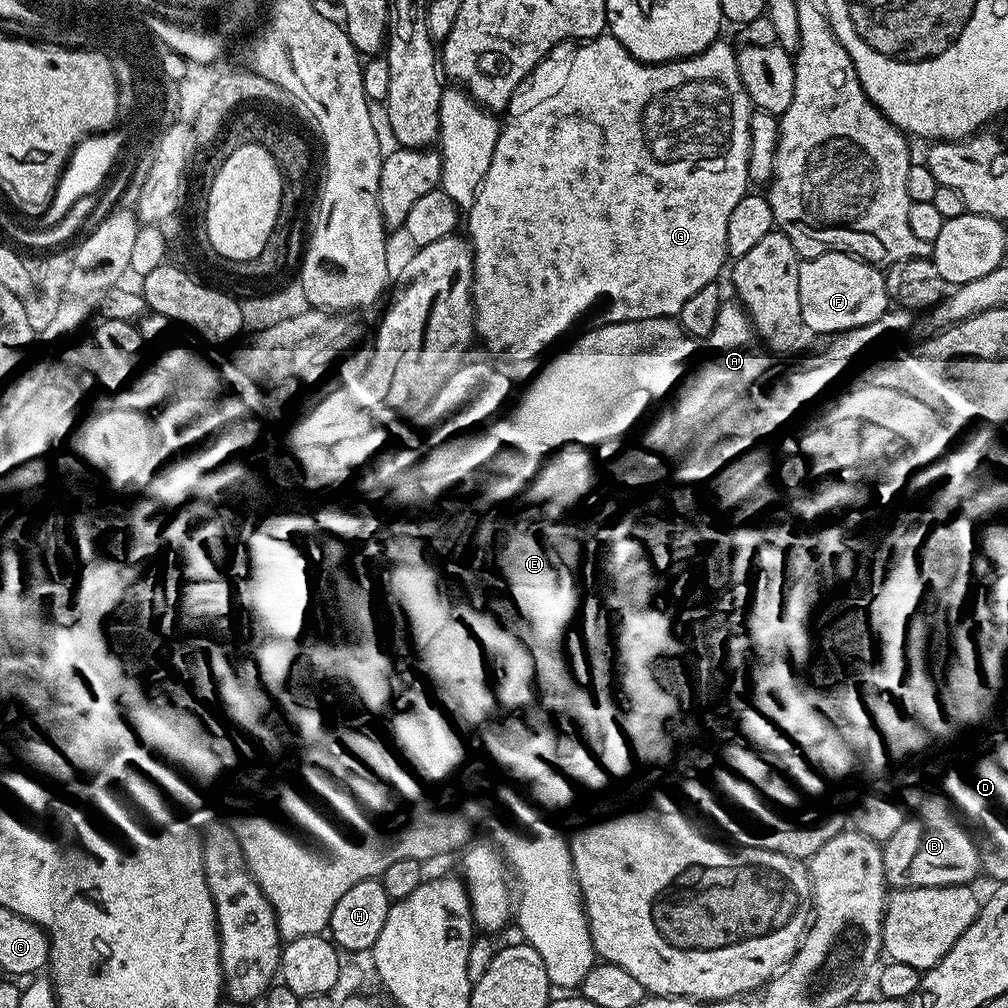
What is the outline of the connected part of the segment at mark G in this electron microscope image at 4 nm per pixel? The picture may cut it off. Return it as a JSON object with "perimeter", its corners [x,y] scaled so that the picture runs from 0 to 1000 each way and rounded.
{"perimeter":[[[596,34],[589,40],[578,42],[561,42],[550,46],[542,53],[536,64],[516,82],[515,89],[508,94],[508,100],[504,102],[502,114],[498,119],[494,141],[490,145],[490,157],[486,157],[486,169],[482,169],[482,177],[478,177],[478,185],[472,189],[470,200],[462,208],[462,222],[464,218],[462,234],[468,244],[468,305],[472,311],[471,332],[474,334],[475,340],[477,337],[488,349],[501,349],[508,357],[532,357],[535,353],[542,352],[555,337],[561,336],[560,338],[563,338],[576,324],[574,321],[578,317],[587,317],[583,319],[594,319],[595,321],[612,321],[626,317],[653,315],[654,313],[674,314],[677,304],[681,304],[681,300],[685,300],[685,296],[688,296],[688,292],[692,292],[692,288],[696,288],[696,284],[707,281],[711,277],[710,273],[718,266],[718,258],[723,257],[722,245],[720,244],[720,223],[724,221],[724,212],[728,209],[728,204],[732,204],[732,200],[736,200],[736,196],[744,187],[742,178],[744,129],[742,122],[746,116],[748,104],[736,85],[736,77],[732,73],[730,54],[729,47],[725,48],[718,41],[718,38],[711,38],[703,48],[696,50],[691,56],[682,56],[679,60],[666,60],[660,63],[638,63],[635,60],[630,60],[621,50],[621,46],[617,46],[617,42],[613,42],[605,34]]]}

